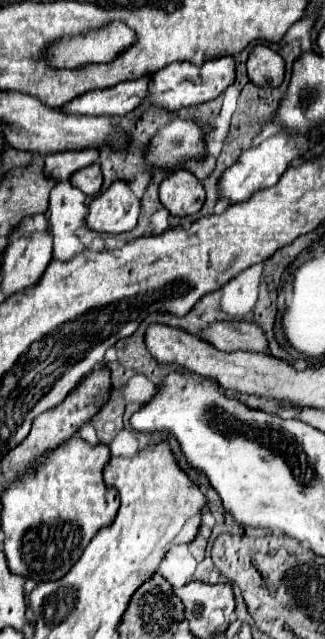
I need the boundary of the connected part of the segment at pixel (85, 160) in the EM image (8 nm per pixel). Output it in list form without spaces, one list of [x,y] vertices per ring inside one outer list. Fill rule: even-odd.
[[[90,146],[84,150],[74,150],[74,152],[58,152],[58,154],[50,154],[46,156],[46,168],[44,172],[58,180],[58,182],[66,182],[74,172],[94,164],[98,160],[100,148],[98,146]]]

